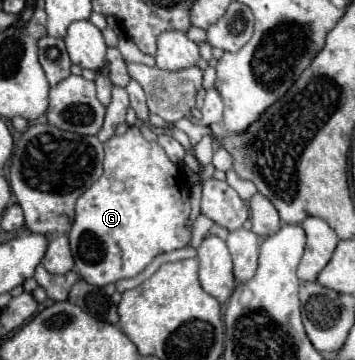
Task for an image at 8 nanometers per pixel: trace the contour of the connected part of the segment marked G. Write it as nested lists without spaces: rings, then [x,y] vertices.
[[[130,127],[124,135],[108,139],[104,151],[104,175],[78,197],[76,219],[68,233],[76,271],[96,287],[136,277],[156,255],[186,247],[192,233],[186,227],[188,183],[156,141],[144,139],[138,127]]]

